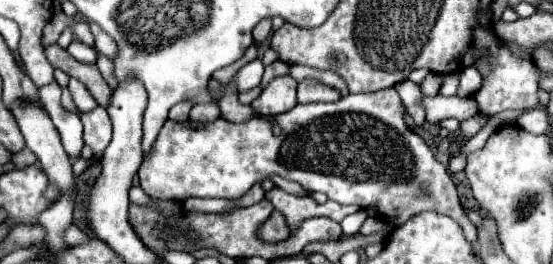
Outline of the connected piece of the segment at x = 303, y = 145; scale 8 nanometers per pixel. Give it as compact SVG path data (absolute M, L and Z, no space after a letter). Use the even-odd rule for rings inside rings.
M396 88L378 90L374 94L348 94L338 102L312 102L312 104L298 104L296 108L274 116L274 122L268 118L256 116L246 122L228 122L218 118L214 122L172 122L168 120L158 138L156 146L152 146L150 154L144 158L138 178L142 190L150 198L160 200L176 200L184 202L186 198L228 198L236 200L242 198L254 182L262 182L270 174L278 174L282 178L294 180L304 186L308 192L324 192L330 200L338 204L356 204L356 206L378 206L378 212L386 216L394 226L404 224L408 218L420 214L422 210L436 210L454 218L462 228L466 238L476 244L478 232L464 214L456 186L450 180L446 168L434 158L430 146L408 128L404 122L404 104L396 92ZM274 122L282 128L276 136L272 132ZM428 182L428 198L420 184Z

